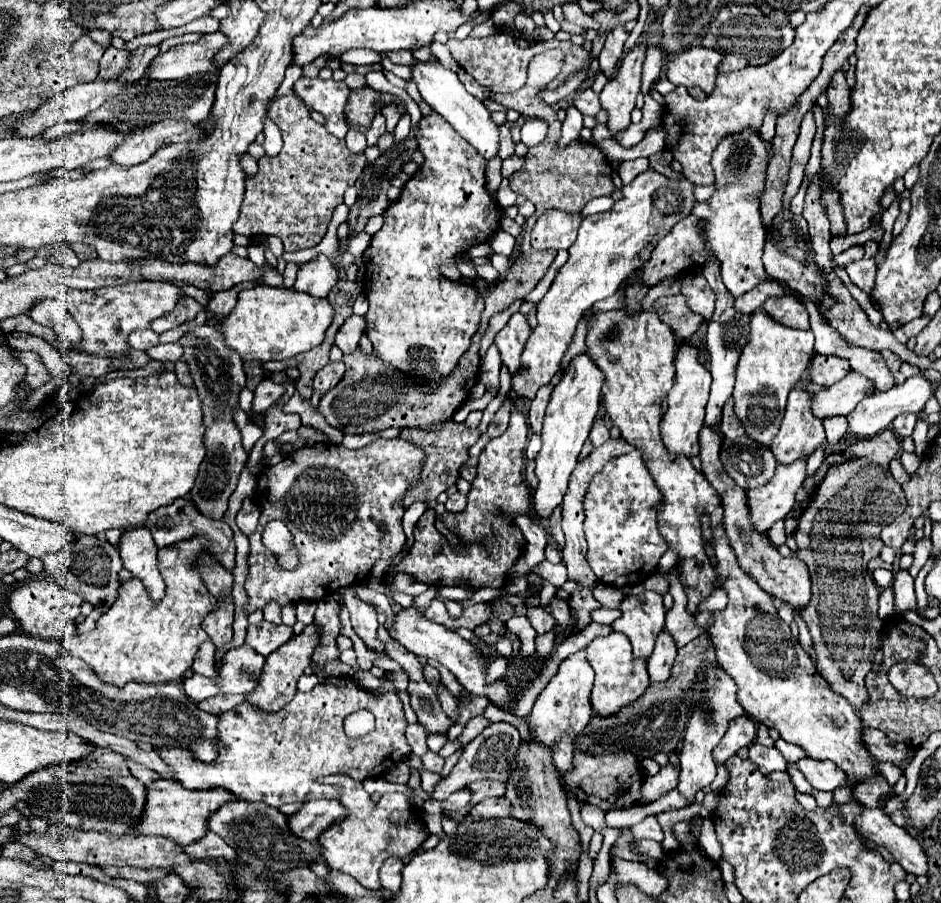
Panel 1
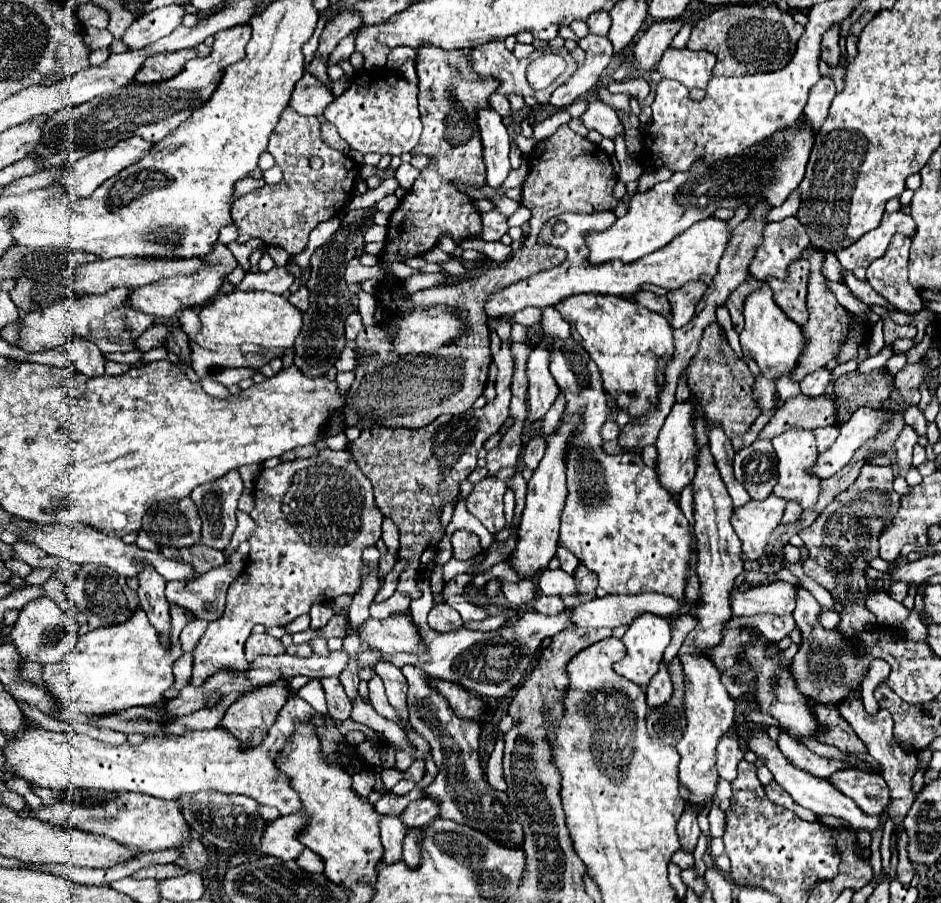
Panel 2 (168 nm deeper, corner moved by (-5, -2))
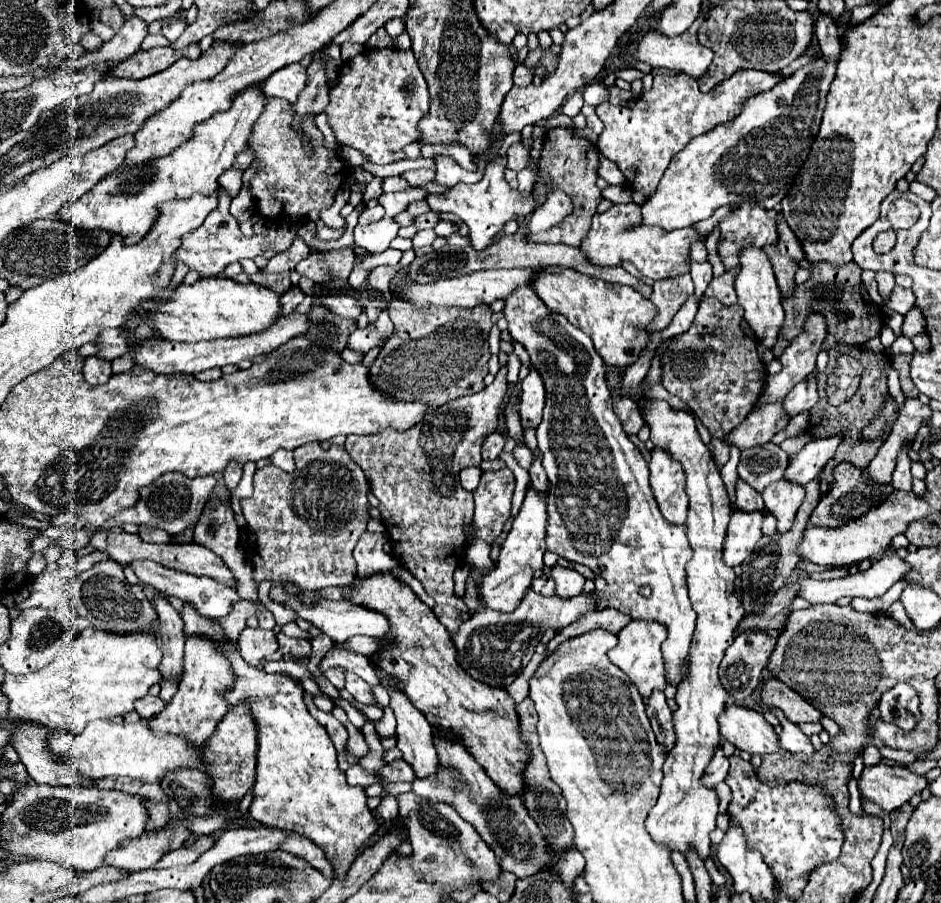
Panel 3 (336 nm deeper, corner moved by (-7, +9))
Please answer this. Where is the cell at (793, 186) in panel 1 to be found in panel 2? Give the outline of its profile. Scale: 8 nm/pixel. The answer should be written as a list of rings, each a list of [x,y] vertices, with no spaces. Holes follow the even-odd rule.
[[[821,78],[809,92],[809,100],[807,100],[807,106],[805,106],[805,118],[807,122],[811,124],[811,130],[813,130],[813,136],[819,134],[825,118],[827,118],[827,110],[829,110],[829,104],[831,100],[835,98],[835,84],[831,78]]]

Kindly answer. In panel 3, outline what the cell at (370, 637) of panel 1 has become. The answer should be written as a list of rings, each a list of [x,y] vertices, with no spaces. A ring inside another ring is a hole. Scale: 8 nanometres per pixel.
[[[389,691],[389,695],[397,719],[397,747],[403,759],[413,767],[419,779],[435,777],[439,771],[439,757],[433,747],[433,729],[425,715],[419,715],[413,703],[409,703],[407,695],[399,691]]]

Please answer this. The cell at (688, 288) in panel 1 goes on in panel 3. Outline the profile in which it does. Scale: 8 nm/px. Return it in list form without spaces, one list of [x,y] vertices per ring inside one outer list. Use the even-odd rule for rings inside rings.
[[[679,275],[675,279],[661,279],[653,283],[653,293],[651,293],[651,301],[657,307],[657,315],[651,321],[651,327],[647,327],[649,331],[659,331],[665,329],[673,315],[681,309],[681,305],[693,295],[693,281],[691,275]]]

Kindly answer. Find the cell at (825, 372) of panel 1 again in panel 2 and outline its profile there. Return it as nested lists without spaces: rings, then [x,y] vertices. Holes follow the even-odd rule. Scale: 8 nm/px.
[[[821,368],[821,370],[815,370],[813,374],[807,374],[801,380],[801,392],[805,396],[821,396],[831,382],[831,374],[833,374],[833,370],[829,370],[829,368]]]

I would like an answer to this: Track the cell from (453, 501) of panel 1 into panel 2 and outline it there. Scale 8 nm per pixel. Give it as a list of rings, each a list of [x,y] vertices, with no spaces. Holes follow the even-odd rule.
[[[457,530],[455,534],[451,536],[451,543],[453,547],[453,556],[455,558],[471,558],[475,556],[477,552],[481,552],[481,546],[479,546],[479,537],[469,530]]]

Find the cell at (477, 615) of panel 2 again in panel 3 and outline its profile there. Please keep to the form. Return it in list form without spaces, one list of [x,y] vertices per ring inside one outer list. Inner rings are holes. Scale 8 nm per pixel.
[[[501,367],[499,373],[495,375],[493,385],[485,387],[475,395],[459,397],[435,411],[429,411],[417,425],[413,425],[407,431],[383,429],[381,433],[367,435],[367,437],[349,435],[345,443],[347,453],[363,469],[371,485],[371,491],[379,499],[381,521],[387,529],[397,563],[421,581],[427,595],[433,597],[435,603],[451,605],[461,611],[467,611],[467,607],[463,599],[455,597],[453,593],[453,573],[457,567],[465,563],[465,547],[467,547],[465,527],[471,523],[473,517],[473,495],[469,491],[463,491],[463,487],[459,485],[459,471],[469,465],[481,463],[483,439],[497,429],[499,413],[505,403],[505,395],[509,387],[505,375],[507,369]]]

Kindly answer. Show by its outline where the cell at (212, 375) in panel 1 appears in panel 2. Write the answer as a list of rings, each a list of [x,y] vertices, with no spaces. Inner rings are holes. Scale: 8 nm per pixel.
[[[233,470],[229,474],[225,474],[225,478],[217,478],[217,482],[209,482],[205,486],[197,486],[191,492],[191,500],[195,502],[195,506],[199,508],[199,516],[203,520],[203,540],[201,544],[217,548],[217,550],[225,550],[231,542],[231,534],[237,526],[235,520],[235,512],[237,512],[237,500],[243,492],[243,480],[239,476],[239,470]]]

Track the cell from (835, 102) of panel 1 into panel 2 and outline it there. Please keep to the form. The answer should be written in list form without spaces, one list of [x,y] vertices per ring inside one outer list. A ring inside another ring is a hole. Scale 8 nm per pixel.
[[[833,26],[831,30],[825,32],[823,42],[821,42],[821,58],[827,62],[831,68],[839,68],[841,62],[841,50],[839,50],[839,26]]]

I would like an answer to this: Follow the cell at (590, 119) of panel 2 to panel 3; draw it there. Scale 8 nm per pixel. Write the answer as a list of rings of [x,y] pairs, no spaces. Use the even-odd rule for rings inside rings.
[[[743,69],[703,95],[691,75],[655,75],[653,83],[657,85],[653,85],[633,105],[619,107],[601,103],[597,107],[597,115],[605,125],[603,133],[599,135],[597,147],[623,171],[629,187],[637,193],[643,193],[643,197],[647,199],[657,189],[657,183],[675,153],[679,153],[693,137],[735,119],[749,97],[769,91],[779,81],[781,77],[773,73]]]

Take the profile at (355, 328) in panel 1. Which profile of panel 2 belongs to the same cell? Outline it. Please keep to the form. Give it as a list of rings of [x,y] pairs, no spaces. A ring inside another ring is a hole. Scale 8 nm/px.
[[[355,312],[355,314],[349,314],[349,318],[345,320],[345,338],[347,342],[353,342],[357,338],[357,334],[361,332],[361,316]]]

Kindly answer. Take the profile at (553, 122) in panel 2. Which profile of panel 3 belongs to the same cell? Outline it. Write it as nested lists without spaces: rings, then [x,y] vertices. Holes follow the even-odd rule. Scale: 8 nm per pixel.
[[[583,91],[573,93],[573,95],[565,101],[565,105],[561,107],[561,111],[563,111],[565,115],[569,115],[569,117],[575,117],[577,113],[581,113],[581,107],[583,107]]]

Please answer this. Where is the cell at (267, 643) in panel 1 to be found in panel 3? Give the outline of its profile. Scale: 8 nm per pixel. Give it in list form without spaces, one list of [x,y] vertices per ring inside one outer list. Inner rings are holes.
[[[245,627],[237,639],[237,647],[241,657],[253,667],[257,667],[267,655],[273,655],[279,649],[275,633],[265,631],[261,627],[255,627],[255,629]]]

